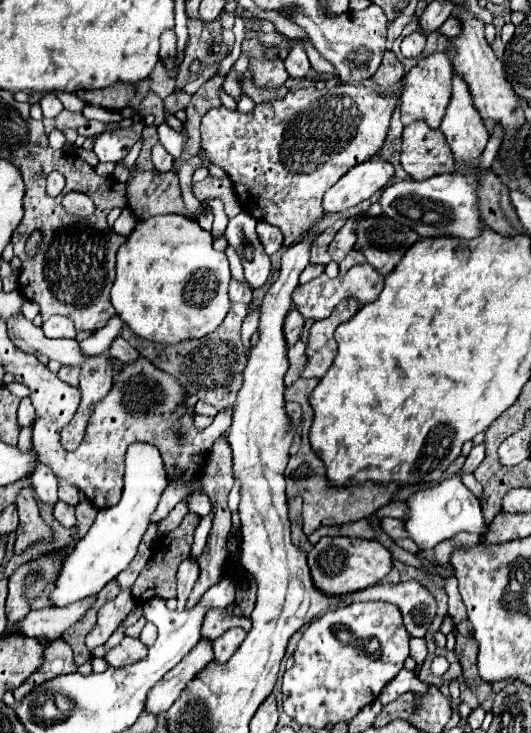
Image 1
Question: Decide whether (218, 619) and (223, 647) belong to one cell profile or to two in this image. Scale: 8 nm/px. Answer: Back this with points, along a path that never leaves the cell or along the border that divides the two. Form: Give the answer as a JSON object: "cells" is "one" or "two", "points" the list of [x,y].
{"cells":"two","points":[[213,641],[216,640],[216,638],[222,636],[222,634],[224,634],[226,630],[230,630],[230,628],[244,628],[244,630],[247,631]]}

